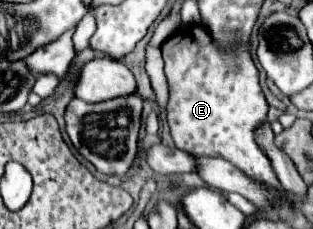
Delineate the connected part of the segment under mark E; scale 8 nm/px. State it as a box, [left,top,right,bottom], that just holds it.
[162,26,280,186]

